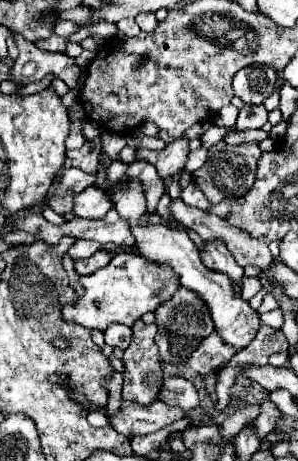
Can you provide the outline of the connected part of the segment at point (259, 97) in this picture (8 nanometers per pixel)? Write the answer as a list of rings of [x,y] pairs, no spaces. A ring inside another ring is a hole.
[[[250,65],[248,69],[240,69],[234,77],[234,93],[244,103],[260,105],[266,97],[270,97],[276,89],[278,73],[268,65]]]

